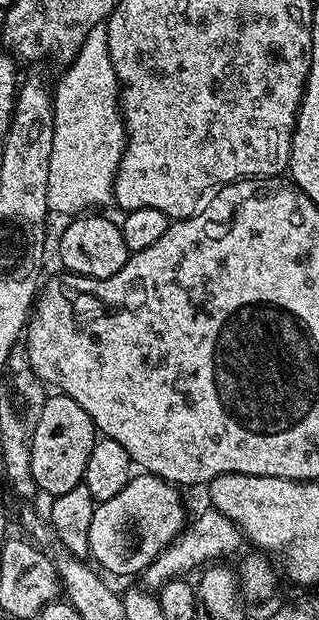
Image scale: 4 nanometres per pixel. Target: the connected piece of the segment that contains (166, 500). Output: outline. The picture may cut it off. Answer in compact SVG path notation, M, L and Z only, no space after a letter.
M153 474L138 475L138 478L137 475L130 477L119 496L111 496L111 500L98 502L93 507L89 553L102 571L140 575L187 525L178 487Z

